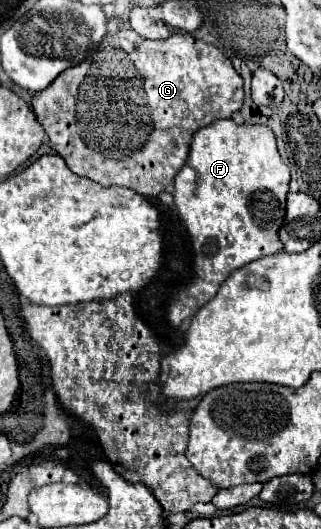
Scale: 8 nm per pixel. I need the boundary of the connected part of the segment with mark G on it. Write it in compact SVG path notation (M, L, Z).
M122 27L118 31L108 33L100 41L98 49L88 59L84 59L84 63L80 63L80 65L76 65L76 67L72 67L68 71L62 71L62 75L56 77L56 83L52 83L48 89L36 93L34 99L32 99L32 107L34 107L34 113L36 113L38 121L46 129L46 135L50 139L50 147L58 155L64 157L66 165L76 175L88 177L92 181L100 181L106 187L118 185L118 187L128 187L128 189L132 189L132 191L136 191L140 195L146 195L146 197L156 197L156 195L160 195L164 191L164 187L174 179L174 175L186 163L192 133L202 129L202 127L206 127L208 123L212 123L216 119L230 119L230 115L242 107L242 99L244 99L244 89L242 89L240 73L232 67L232 61L220 49L216 49L214 45L210 45L210 53L206 53L206 51L200 51L196 37L186 35L186 33L172 33L168 39L156 39L154 41L154 39L144 39L144 37L136 35L128 27Z

